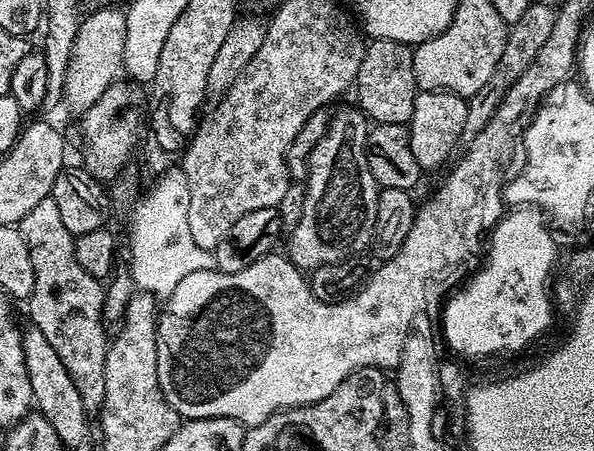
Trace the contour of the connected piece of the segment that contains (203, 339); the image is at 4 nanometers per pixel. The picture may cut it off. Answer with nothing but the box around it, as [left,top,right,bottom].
[156,32,577,426]

